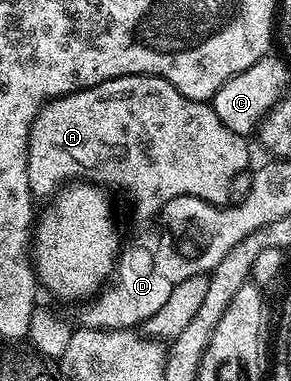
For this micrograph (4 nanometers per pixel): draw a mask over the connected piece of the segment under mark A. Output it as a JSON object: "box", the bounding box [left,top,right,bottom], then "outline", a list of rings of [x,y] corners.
{"box":[27,74,249,215],"outline":[[[132,74],[131,76],[119,76],[107,80],[103,84],[95,84],[91,88],[83,88],[79,92],[65,94],[62,98],[51,98],[46,101],[41,110],[33,117],[33,123],[29,129],[29,155],[27,156],[27,180],[29,191],[34,196],[51,196],[57,192],[68,180],[88,180],[93,184],[106,184],[111,186],[123,186],[129,190],[131,197],[137,201],[137,210],[141,214],[160,215],[161,209],[167,204],[167,200],[175,200],[179,196],[195,196],[199,200],[209,202],[212,206],[224,206],[229,202],[231,192],[231,180],[239,172],[249,170],[249,146],[246,135],[231,132],[219,116],[215,116],[212,105],[209,102],[196,102],[183,92],[179,92],[167,80],[156,78],[150,74]]]}

